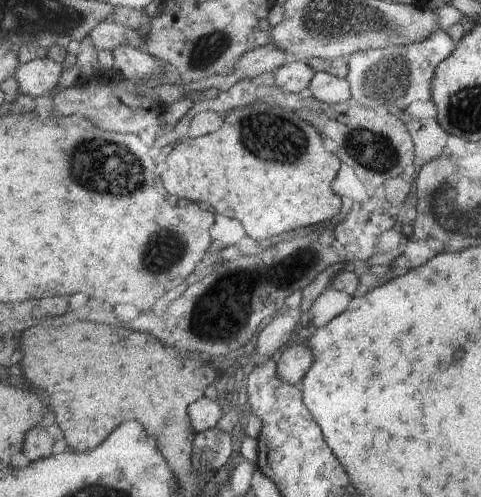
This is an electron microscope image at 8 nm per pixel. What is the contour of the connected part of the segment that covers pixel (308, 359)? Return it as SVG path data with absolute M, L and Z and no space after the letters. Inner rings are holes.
M307 340L303 343L290 343L278 361L278 374L290 384L301 385L315 363L314 353Z

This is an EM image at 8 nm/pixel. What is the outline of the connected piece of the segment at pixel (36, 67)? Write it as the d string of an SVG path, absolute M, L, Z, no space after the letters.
M47 56L21 65L16 71L14 82L20 86L22 94L39 98L51 94L59 86L61 74L63 66Z

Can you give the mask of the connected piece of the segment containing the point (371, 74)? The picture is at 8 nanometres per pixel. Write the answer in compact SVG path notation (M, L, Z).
M439 27L426 40L411 44L391 46L387 49L370 49L365 52L353 54L351 58L351 86L355 90L350 105L367 105L371 97L383 102L389 107L389 112L393 115L398 115L404 112L406 108L415 101L428 101L433 97L433 82L438 73L438 67L442 65L447 58L450 58L456 50L456 43L444 28Z

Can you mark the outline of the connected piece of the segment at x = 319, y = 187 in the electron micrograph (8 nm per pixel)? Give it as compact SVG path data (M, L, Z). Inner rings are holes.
M256 103L247 107L242 107L238 110L233 110L225 117L225 125L214 134L201 136L200 138L182 140L182 143L175 144L174 149L165 160L168 169L163 174L163 182L167 186L169 196L181 196L188 199L192 203L198 203L211 208L215 213L222 216L239 220L248 236L253 236L254 240L265 241L272 237L287 233L297 232L303 228L309 228L318 223L325 223L333 218L336 218L343 209L343 199L339 194L333 192L331 182L337 178L339 168L341 168L342 160L334 153L331 154L325 146L323 146L323 137L315 128L309 123L308 120L302 119L300 113L282 107L280 105L269 105L268 103Z

